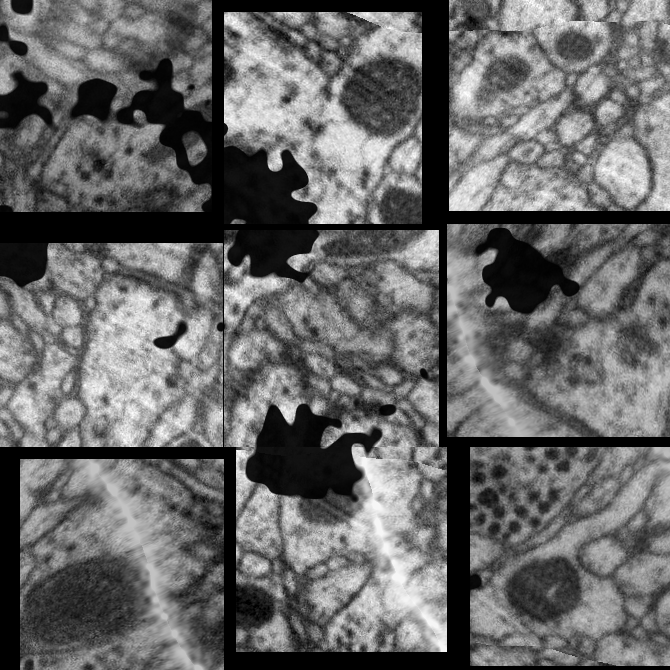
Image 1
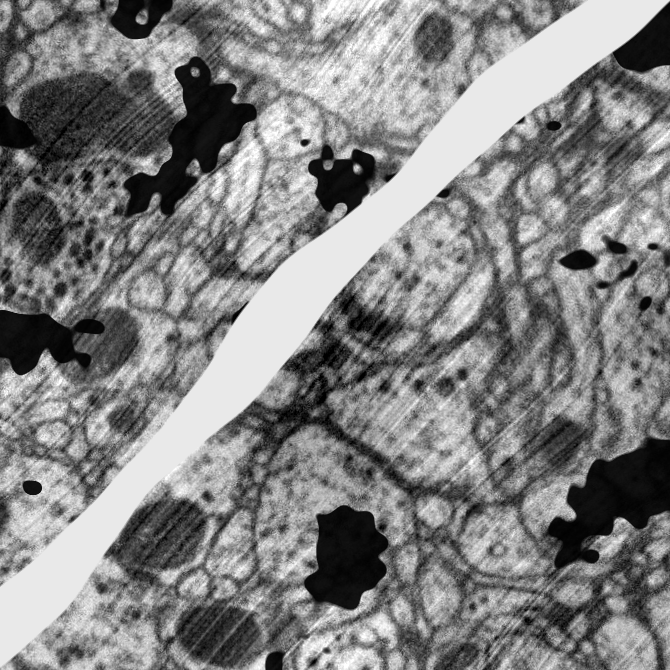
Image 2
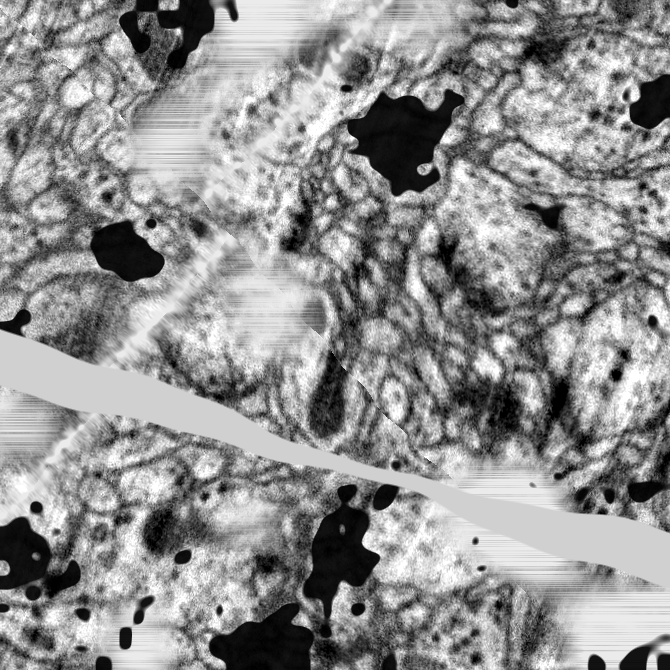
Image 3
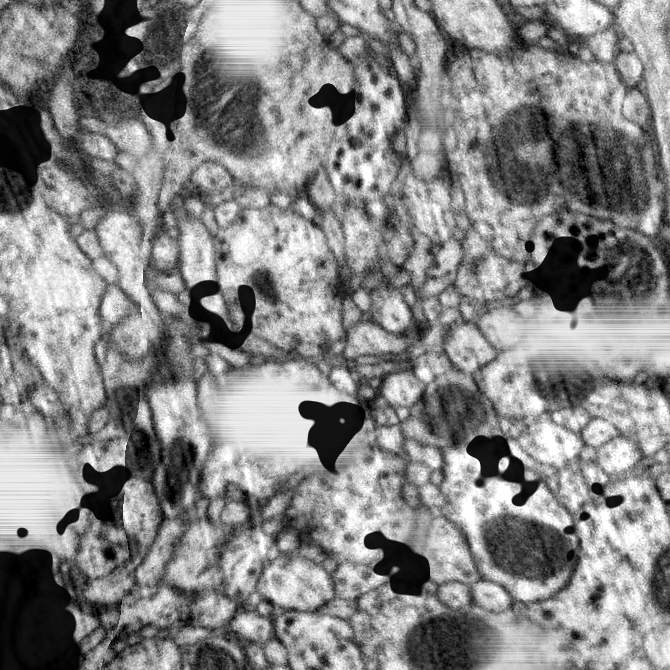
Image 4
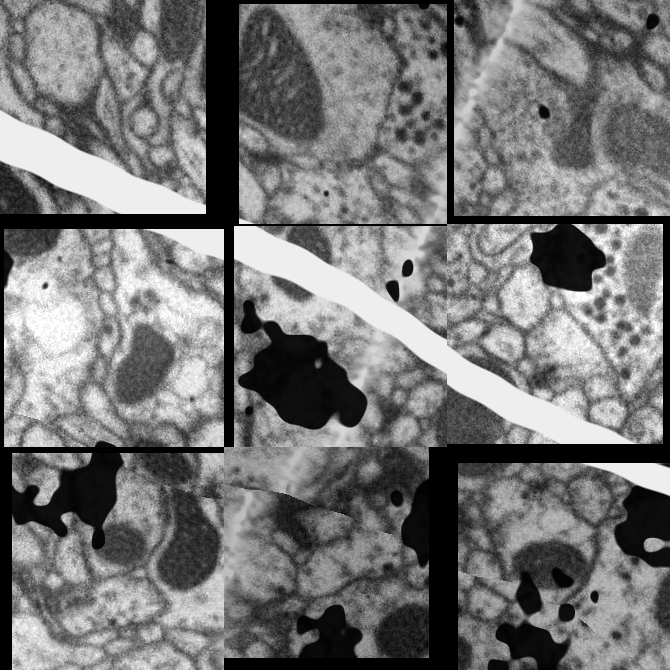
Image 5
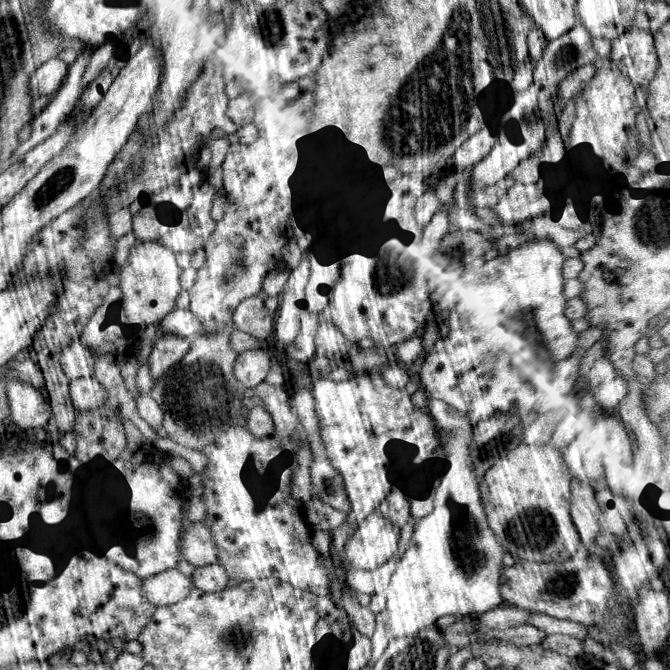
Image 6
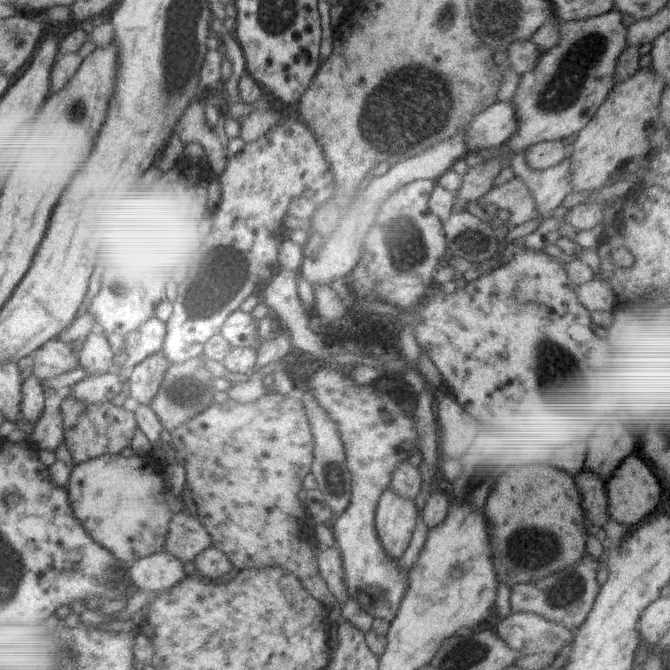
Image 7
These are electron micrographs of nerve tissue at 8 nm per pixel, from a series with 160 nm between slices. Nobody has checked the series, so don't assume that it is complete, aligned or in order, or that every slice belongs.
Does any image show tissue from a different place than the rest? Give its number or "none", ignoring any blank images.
3

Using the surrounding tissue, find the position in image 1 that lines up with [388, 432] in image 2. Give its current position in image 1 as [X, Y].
[577, 399]

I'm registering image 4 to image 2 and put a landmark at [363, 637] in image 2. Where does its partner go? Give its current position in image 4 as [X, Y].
[301, 627]

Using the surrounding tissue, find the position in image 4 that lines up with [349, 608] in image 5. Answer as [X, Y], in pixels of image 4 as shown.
[377, 615]

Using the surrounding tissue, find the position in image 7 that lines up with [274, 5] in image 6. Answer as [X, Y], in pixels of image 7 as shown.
[281, 6]

